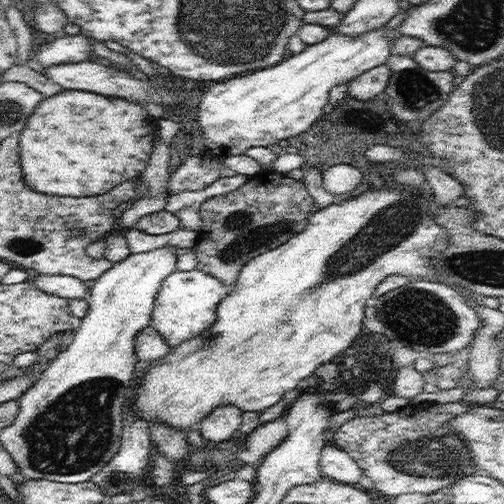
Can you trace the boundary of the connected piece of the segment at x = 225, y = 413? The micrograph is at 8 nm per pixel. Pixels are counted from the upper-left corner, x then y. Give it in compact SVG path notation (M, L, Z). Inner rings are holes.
M236 405L219 406L202 419L197 428L207 443L220 443L239 434L242 417L243 410Z

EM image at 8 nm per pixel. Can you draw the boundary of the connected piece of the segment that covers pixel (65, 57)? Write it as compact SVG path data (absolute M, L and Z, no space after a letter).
M70 29L67 36L62 36L41 45L39 51L33 55L44 68L68 62L82 62L89 60L93 54L91 38Z

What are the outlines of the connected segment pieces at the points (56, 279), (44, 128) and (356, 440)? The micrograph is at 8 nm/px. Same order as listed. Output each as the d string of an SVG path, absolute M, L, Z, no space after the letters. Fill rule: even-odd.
M38 273L35 274L33 283L48 294L55 294L68 300L84 299L88 293L83 280L68 275Z
M64 90L38 104L20 136L20 162L24 180L36 192L58 196L96 196L118 186L120 182L140 176L152 156L158 134L156 120L136 102L124 98L98 96L88 90Z
M412 399L396 412L384 413L378 417L352 417L350 421L346 421L334 431L335 446L352 457L362 468L365 476L376 485L375 488L385 495L396 497L398 494L409 492L421 492L427 495L438 490L447 491L454 482L458 482L464 476L472 476L478 469L472 462L468 445L449 426L449 420L455 416L446 413L430 413L428 409L433 405L440 404L414 402Z

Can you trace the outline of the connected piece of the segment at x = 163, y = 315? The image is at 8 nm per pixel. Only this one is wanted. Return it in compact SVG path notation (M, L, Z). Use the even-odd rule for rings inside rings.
M197 268L190 271L176 270L162 281L149 325L161 334L170 349L176 348L181 342L193 340L214 324L218 303L228 293L228 288L207 272Z

